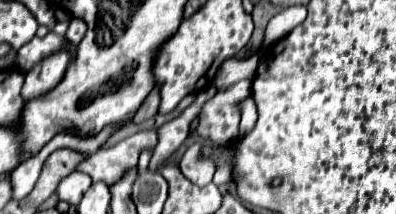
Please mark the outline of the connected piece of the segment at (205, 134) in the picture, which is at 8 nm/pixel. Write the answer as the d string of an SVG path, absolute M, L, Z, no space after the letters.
M242 80L226 90L218 90L198 114L198 136L214 144L230 144L238 138L238 102L250 94L250 80Z

